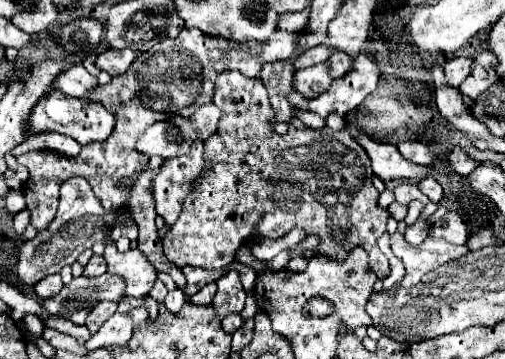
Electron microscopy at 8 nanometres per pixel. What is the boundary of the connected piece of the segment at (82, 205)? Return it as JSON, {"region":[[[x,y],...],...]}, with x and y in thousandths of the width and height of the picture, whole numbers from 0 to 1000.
{"region":[[[143,493],[119,521],[119,571],[111,604],[87,632],[67,666],[55,666],[40,688],[36,710],[36,772],[48,794],[71,794],[79,777],[119,760],[127,738],[143,738],[166,694],[178,694],[190,671],[202,671],[234,627],[261,610],[253,582],[206,582],[198,554],[186,543],[182,521],[162,493]]]}

